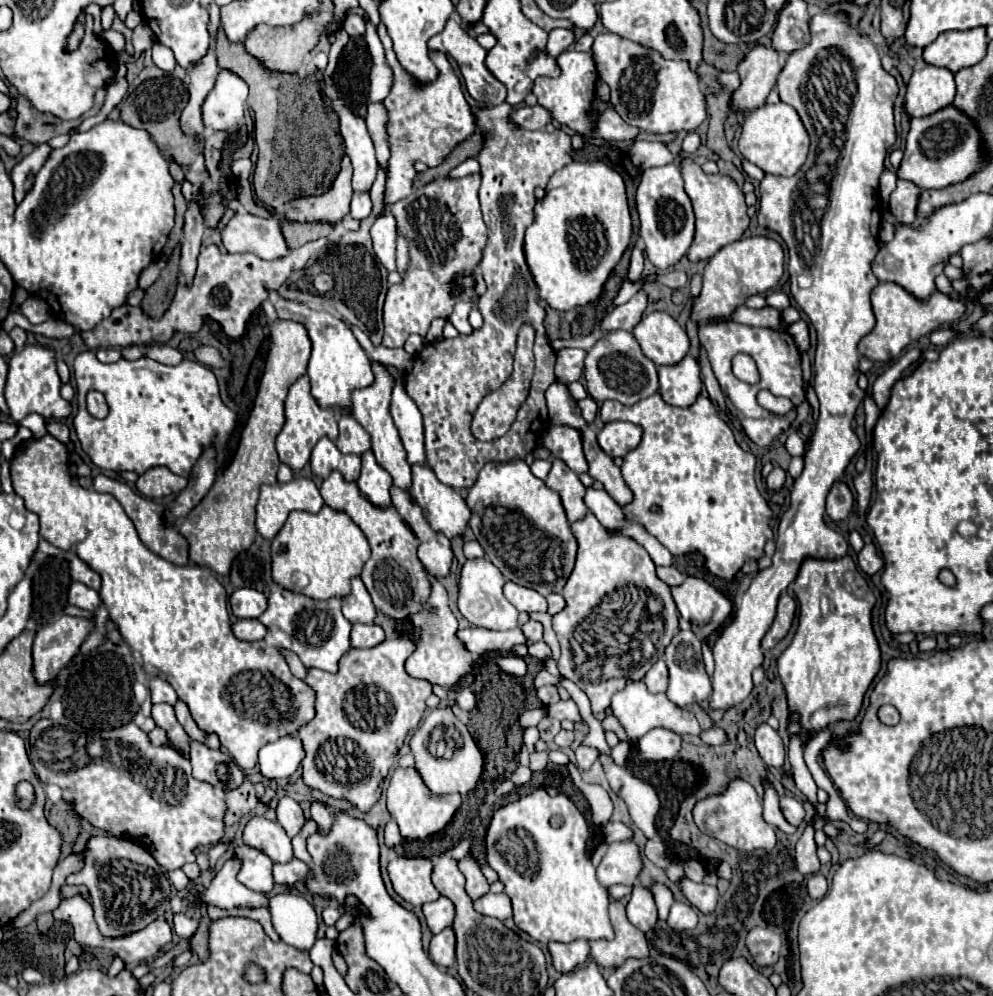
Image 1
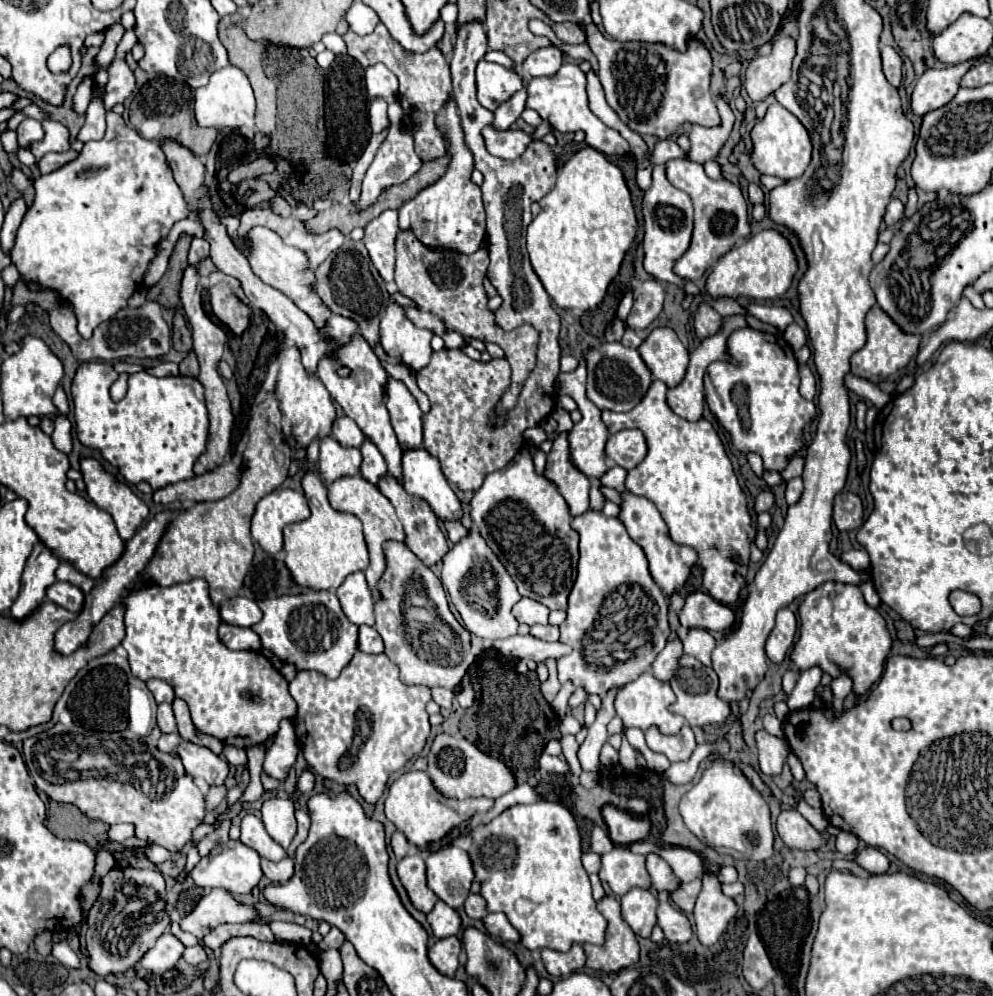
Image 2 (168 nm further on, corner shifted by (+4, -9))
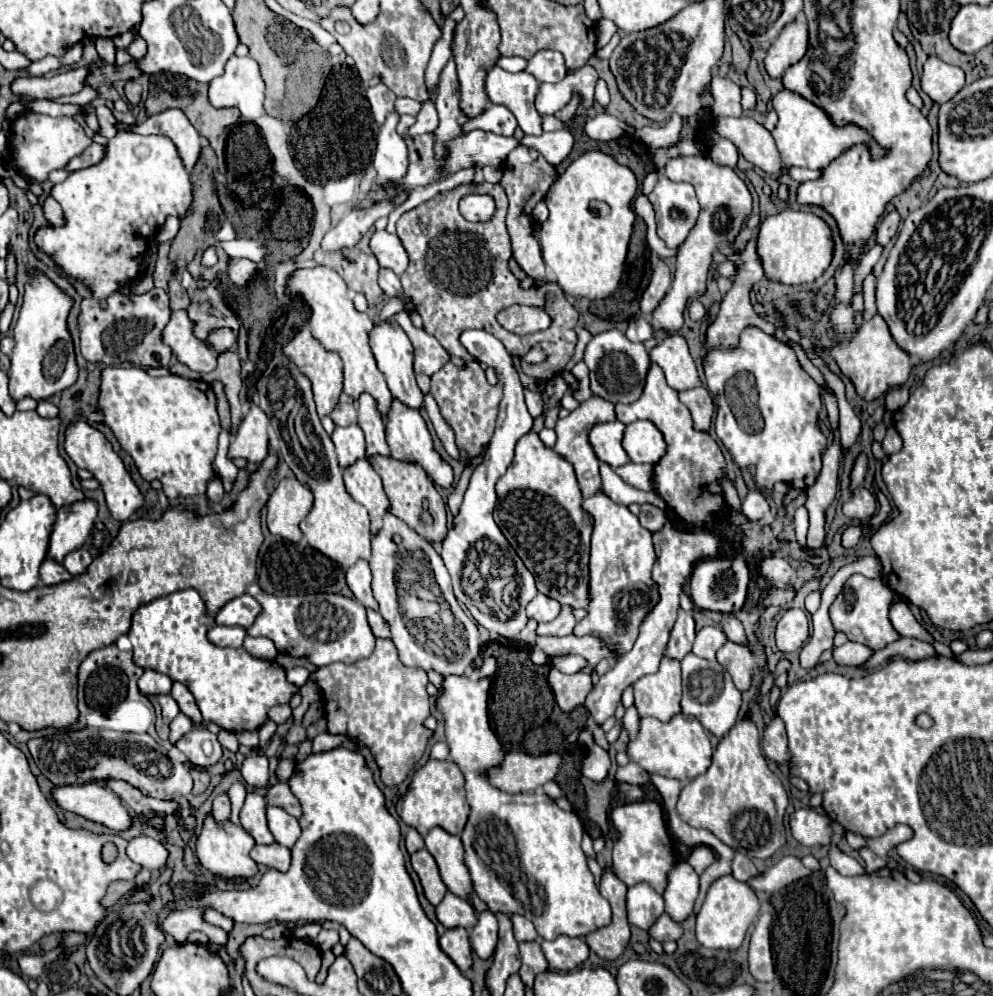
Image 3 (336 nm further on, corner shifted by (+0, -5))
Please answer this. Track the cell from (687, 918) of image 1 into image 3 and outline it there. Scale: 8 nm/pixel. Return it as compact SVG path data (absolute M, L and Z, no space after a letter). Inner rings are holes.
M662 914L648 930L650 938L658 942L668 942L668 940L678 940L682 936L682 924L674 922L668 914Z

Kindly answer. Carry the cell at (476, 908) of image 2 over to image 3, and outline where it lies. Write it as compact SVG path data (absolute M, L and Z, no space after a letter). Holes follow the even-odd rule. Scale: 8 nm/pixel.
M482 912L478 924L470 930L470 942L474 952L482 958L488 960L492 958L496 944L498 944L498 920L492 912Z

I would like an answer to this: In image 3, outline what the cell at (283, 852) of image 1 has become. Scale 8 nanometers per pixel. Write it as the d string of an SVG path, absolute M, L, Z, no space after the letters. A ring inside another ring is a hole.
M250 792L240 810L242 828L256 840L256 844L272 844L274 836L266 824L266 800L258 792Z

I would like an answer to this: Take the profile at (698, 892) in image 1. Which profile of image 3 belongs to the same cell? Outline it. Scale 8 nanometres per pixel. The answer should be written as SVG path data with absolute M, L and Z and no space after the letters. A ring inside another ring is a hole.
M722 876L710 886L704 906L696 916L696 938L704 948L710 950L738 950L744 942L750 924L756 920L758 910L758 896L748 886L748 882L740 882L734 876Z

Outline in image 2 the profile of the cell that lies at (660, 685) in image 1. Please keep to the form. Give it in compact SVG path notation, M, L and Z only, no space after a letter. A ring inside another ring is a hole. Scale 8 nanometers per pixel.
M680 640L668 642L666 648L656 656L656 660L652 664L654 678L660 680L660 682L670 682L680 656L682 656L682 642Z

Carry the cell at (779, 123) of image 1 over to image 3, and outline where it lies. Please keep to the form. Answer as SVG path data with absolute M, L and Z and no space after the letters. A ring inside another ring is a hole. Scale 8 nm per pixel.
M782 90L776 98L774 98L774 110L778 112L778 126L772 132L774 142L782 154L784 164L790 166L800 166L800 168L824 168L828 166L832 160L836 160L844 150L862 144L868 148L870 158L878 160L890 154L888 148L882 148L864 128L856 126L856 124L844 124L838 126L832 122L830 114L826 110L822 110L820 106L816 106L814 102L800 98L800 94L792 94L790 90Z

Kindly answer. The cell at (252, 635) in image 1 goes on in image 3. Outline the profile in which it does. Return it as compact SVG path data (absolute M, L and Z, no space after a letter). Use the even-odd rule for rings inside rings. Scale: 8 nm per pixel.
M214 626L208 630L208 640L220 648L240 648L244 642L246 630L236 626Z

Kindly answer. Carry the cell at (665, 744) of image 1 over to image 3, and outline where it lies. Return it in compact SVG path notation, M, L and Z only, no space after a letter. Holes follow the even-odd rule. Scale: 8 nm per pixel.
M674 714L668 722L660 722L658 718L640 718L640 730L632 742L626 746L630 762L642 766L648 772L676 778L680 782L688 782L704 774L712 762L712 746L706 730L696 722L696 718L686 714Z

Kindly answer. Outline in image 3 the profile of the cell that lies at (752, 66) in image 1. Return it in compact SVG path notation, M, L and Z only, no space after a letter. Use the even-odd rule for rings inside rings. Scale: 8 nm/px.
M798 18L786 24L780 36L768 48L768 56L764 60L766 70L772 78L780 78L792 64L802 60L808 50L808 24L804 18Z

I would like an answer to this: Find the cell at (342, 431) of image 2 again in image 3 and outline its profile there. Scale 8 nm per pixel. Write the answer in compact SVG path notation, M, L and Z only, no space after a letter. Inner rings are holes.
M336 404L330 418L334 420L336 426L348 426L348 424L356 422L356 408L354 408L354 404Z

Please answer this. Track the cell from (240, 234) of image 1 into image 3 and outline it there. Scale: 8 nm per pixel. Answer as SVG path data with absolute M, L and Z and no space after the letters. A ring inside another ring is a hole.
M318 266L312 270L294 270L288 280L286 280L286 290L288 294L298 294L304 298L304 302L312 308L312 316L308 320L308 326L312 330L312 336L332 352L338 352L342 362L344 362L344 392L350 394L354 400L362 392L372 394L376 400L376 406L382 416L386 416L390 404L392 404L392 394L384 382L384 374L380 374L376 360L372 358L372 350L368 346L368 332L372 330L372 320L368 312L358 312L354 308L354 302L348 294L346 282L340 278L338 272L326 266Z

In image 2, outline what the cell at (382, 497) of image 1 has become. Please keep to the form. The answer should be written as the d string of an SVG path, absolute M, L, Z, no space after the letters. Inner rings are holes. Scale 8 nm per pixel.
M364 440L360 452L362 452L360 474L362 474L364 480L368 480L368 482L372 482L376 486L378 480L386 474L386 462L384 462L382 454L378 452L378 448L370 440Z

